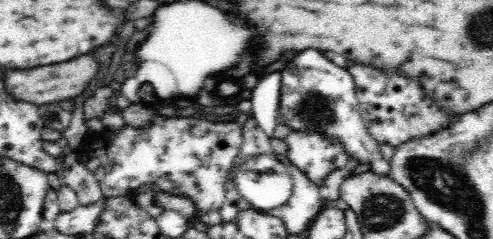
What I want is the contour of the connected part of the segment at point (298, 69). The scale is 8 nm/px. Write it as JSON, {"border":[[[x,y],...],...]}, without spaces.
{"border":[[[302,50],[282,70],[282,88],[276,110],[278,124],[290,126],[294,132],[316,132],[324,138],[334,138],[342,144],[350,160],[358,160],[360,166],[368,166],[368,172],[376,176],[390,176],[390,162],[380,152],[380,142],[368,132],[360,102],[356,98],[354,76],[324,58],[324,52]]]}

